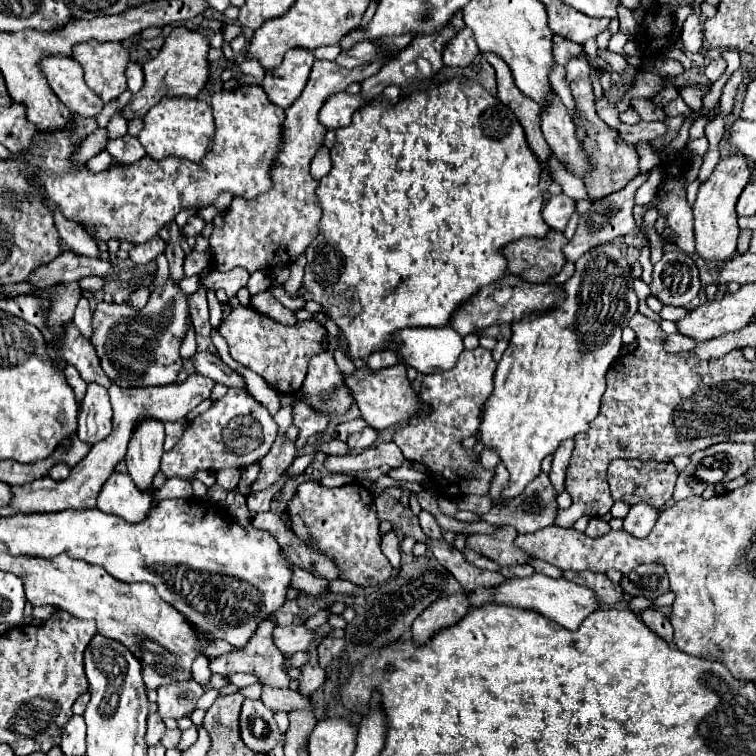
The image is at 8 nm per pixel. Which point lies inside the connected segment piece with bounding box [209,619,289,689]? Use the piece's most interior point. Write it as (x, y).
(260, 656)

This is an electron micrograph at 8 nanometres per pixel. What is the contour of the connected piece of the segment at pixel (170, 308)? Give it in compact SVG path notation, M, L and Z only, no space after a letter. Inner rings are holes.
M171 275L163 285L153 287L143 309L135 309L129 303L117 305L101 301L93 311L93 335L89 341L93 341L105 375L119 387L157 387L175 383L183 367L179 347L191 325L187 307L187 297L179 293L179 285ZM165 287L173 287L175 293L161 293Z

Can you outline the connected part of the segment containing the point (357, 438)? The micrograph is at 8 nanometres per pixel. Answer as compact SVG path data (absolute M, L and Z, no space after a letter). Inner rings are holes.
M365 427L361 433L351 433L347 437L349 449L367 449L377 441L377 431L373 427Z

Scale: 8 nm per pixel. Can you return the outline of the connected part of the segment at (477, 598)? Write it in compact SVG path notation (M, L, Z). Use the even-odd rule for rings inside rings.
M539 573L525 577L525 579L509 579L507 583L503 583L497 589L489 589L489 591L477 589L477 591L469 593L469 601L475 607L485 605L485 603L497 603L497 605L511 603L513 607L527 607L527 609L533 609L533 611L553 619L555 623L559 623L565 629L577 629L585 617L589 617L593 611L597 611L601 607L601 603L597 601L597 597L593 595L593 591L589 587L567 581L563 577L551 579L551 577L539 575Z

